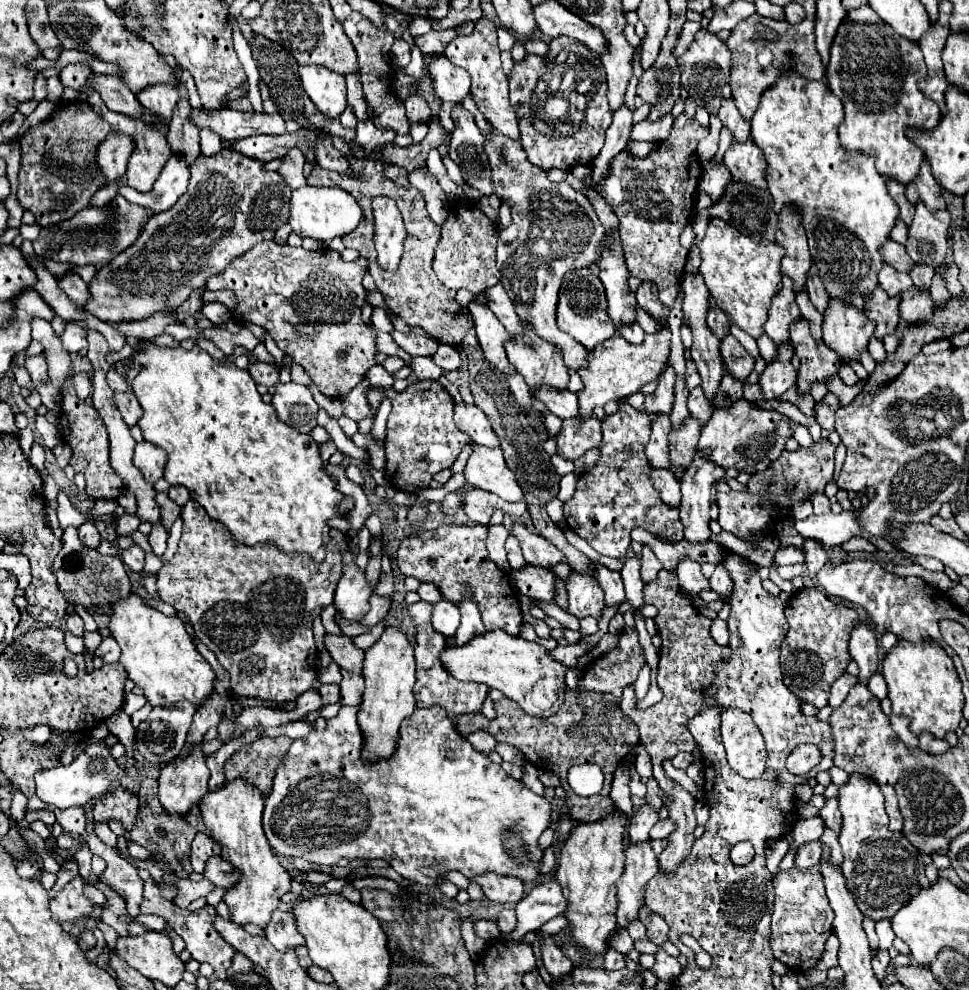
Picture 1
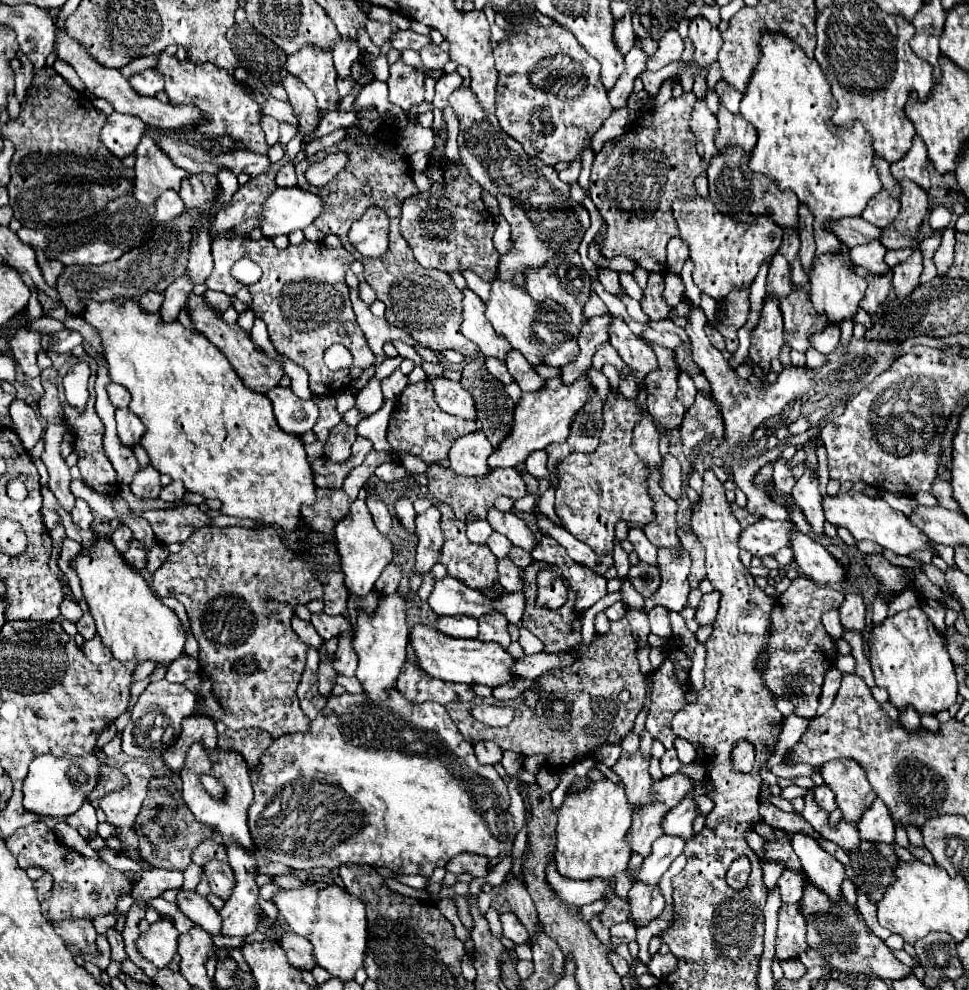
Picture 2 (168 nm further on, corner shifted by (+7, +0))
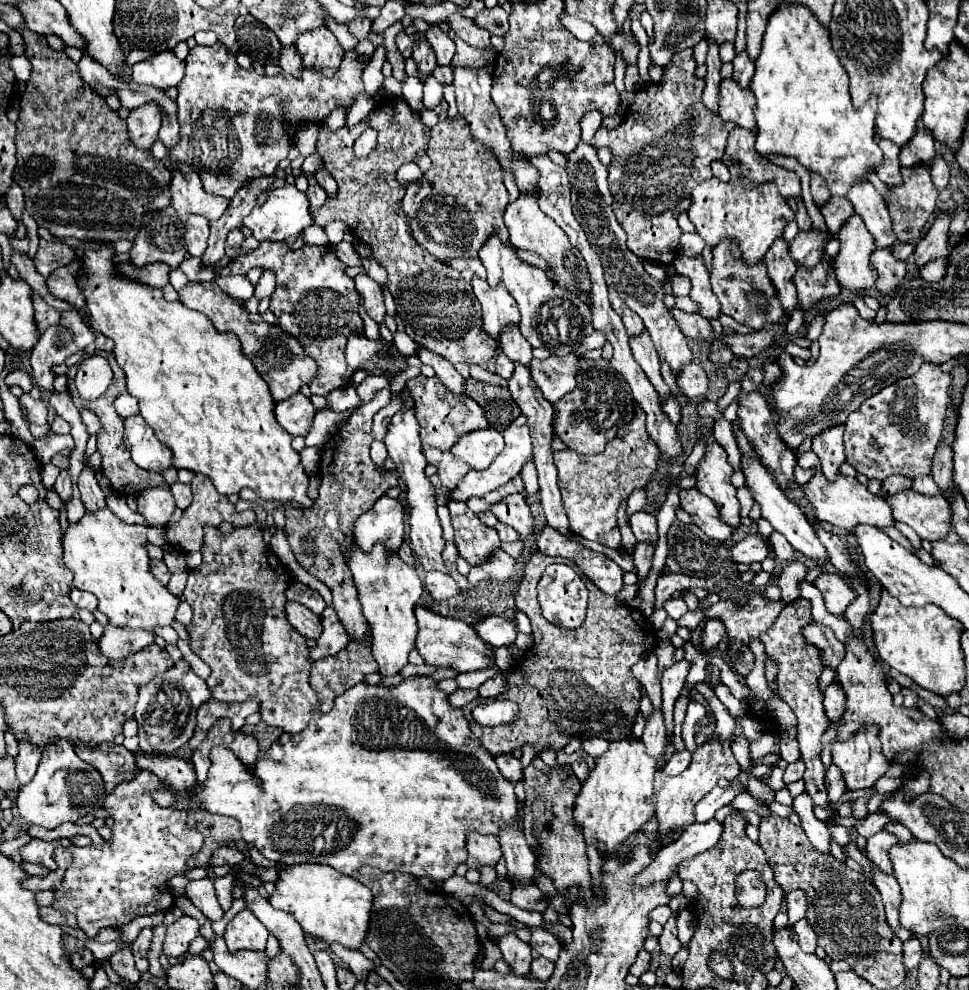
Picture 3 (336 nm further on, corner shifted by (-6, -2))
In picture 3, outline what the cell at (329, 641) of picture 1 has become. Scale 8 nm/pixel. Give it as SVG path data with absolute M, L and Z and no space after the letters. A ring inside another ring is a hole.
M287 601L285 603L285 615L287 615L287 621L303 635L303 637L309 637L309 639L317 639L319 633L321 633L321 621L319 617L307 609L305 605L301 603L295 603L295 601Z

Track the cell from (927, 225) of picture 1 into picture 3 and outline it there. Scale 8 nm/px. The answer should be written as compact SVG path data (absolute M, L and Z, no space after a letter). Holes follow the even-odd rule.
M927 165L901 167L901 177L903 177L901 185L895 185L895 187L891 185L889 187L887 207L889 207L889 215L891 215L891 221L893 221L893 233L897 235L897 241L901 241L901 243L915 243L921 237L927 219L935 211L939 191L937 191L937 187L931 181Z

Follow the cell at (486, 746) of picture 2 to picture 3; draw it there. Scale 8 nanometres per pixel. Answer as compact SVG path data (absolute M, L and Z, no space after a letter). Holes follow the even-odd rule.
M503 755L503 757L497 757L497 767L501 771L501 775L509 781L509 783L517 783L517 781L523 781L523 767L521 767L521 761L513 755Z

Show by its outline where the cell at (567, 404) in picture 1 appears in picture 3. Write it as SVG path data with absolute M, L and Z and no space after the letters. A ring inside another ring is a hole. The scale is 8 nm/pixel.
M511 323L503 329L503 333L499 335L499 345L503 349L503 353L511 359L511 361L519 361L529 365L533 355L531 355L531 345L521 337L519 325Z

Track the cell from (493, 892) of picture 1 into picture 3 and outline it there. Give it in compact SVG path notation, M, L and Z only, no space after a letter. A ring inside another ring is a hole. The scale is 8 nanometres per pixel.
M467 833L467 851L469 859L467 865L481 869L485 865L495 867L501 853L499 853L499 841L493 835L481 835L481 833Z

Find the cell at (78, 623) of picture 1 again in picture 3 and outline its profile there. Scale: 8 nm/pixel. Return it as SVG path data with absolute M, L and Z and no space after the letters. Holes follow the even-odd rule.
M71 589L71 601L77 605L77 607L83 607L83 609L89 609L89 611L95 611L97 609L97 601L91 593L85 593L81 589Z

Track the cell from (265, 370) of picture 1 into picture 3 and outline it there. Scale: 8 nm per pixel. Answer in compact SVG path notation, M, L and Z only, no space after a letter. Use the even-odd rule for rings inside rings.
M187 283L179 291L179 301L189 309L207 315L217 331L233 331L239 337L245 357L255 365L259 375L267 381L269 393L275 401L289 399L291 395L299 393L301 385L309 385L315 379L317 363L305 355L301 343L293 335L283 331L279 325L265 323L259 313L257 315L249 313L243 303L235 301L225 291L221 291L217 283Z

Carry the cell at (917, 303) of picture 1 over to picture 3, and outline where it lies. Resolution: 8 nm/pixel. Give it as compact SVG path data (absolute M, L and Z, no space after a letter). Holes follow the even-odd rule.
M941 213L931 229L927 231L927 235L917 243L915 247L915 263L917 267L937 259L937 257L947 257L949 247L947 247L947 233L949 233L949 223L951 223L951 215L949 213Z

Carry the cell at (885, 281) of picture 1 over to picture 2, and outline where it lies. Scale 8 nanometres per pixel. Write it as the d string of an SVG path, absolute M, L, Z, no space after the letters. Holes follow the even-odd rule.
M870 243L870 245L858 245L850 249L850 259L854 265L864 267L870 275L886 275L892 271L892 267L884 261L886 247L880 243Z

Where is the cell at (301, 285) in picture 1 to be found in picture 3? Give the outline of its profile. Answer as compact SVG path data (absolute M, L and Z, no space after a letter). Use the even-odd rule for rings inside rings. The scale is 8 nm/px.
M263 241L257 251L251 251L249 255L239 255L235 257L225 269L221 269L219 275L247 275L251 267L261 267L261 269L271 269L277 275L277 289L271 295L271 311L277 317L277 325L297 337L297 341L307 349L307 355L313 357L319 365L319 373L315 381L311 383L311 393L327 397L333 389L347 387L351 383L353 369L345 361L345 343L347 343L347 333L351 329L363 329L363 321L359 317L359 301L357 301L357 289L355 281L347 277L345 265L337 259L333 253L333 247L301 247L291 251L283 241Z

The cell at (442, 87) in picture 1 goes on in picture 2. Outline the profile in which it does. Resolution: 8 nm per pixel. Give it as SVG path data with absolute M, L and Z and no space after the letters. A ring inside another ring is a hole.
M430 45L426 47L426 51L420 51L420 59L422 59L422 65L430 71L440 71L444 75L444 65L450 61L448 53L440 51L438 45Z

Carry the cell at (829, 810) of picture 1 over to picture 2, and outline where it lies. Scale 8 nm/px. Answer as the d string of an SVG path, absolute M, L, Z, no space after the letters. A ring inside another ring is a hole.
M822 785L822 787L814 787L814 801L818 807L822 807L824 811L832 813L836 809L836 801L834 801L834 793Z

